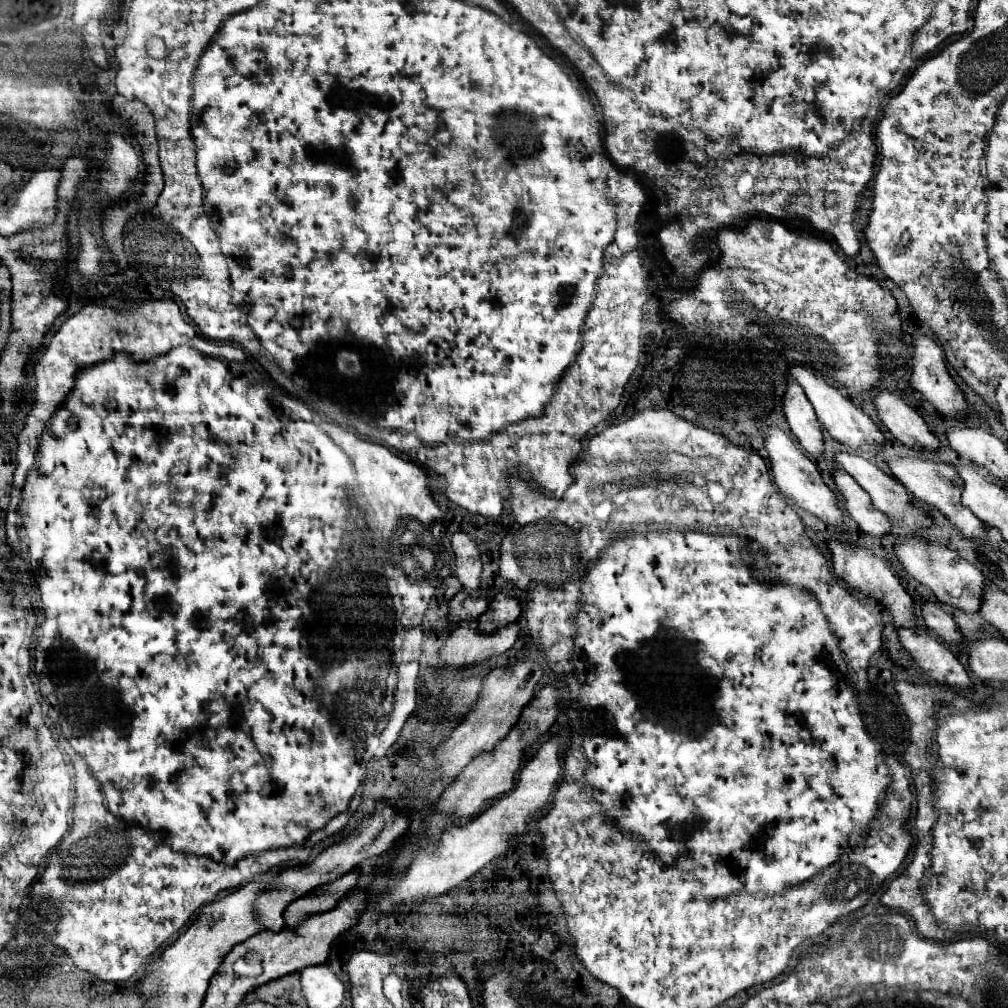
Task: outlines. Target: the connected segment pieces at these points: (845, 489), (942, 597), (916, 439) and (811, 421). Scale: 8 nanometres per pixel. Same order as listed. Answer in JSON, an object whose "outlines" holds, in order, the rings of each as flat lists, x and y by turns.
{"outlines":[[[837,469,835,471,835,483,839,487,839,491,843,493,845,499,845,507,847,513,857,521,859,529,871,537,883,537,889,535,893,525,887,519,887,515,883,515,881,511,877,511,871,503,869,493,857,485,857,481,853,477,849,477,845,471]],[[903,539,895,547,895,555,899,557,899,561,907,569,907,573,913,575,921,585,929,587,941,603,957,607,965,613,977,613,981,609,981,603,983,603,981,595,985,595,985,585,989,581,985,579,985,575,977,567,973,567,971,563,961,559,955,551,951,551,943,545,937,545,937,543]],[[879,391,875,405,883,425,899,443,913,449,927,449,927,451,937,451,941,447,939,439,929,431,921,415,913,411,897,395,889,391]],[[789,379,785,401,783,401,783,411,789,421,791,431,795,433,795,437,799,439,803,449,815,459,823,457,823,451,825,451,823,429,817,421,813,405,809,403,803,389,795,383,795,379]]]}

